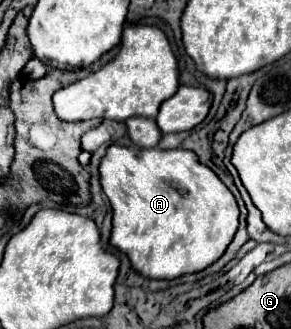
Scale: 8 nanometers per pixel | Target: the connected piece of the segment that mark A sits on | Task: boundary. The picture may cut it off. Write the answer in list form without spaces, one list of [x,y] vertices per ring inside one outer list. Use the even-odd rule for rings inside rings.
[[[110,145],[102,163],[100,163],[100,183],[102,183],[102,189],[104,193],[108,195],[110,199],[110,205],[112,205],[112,211],[114,211],[114,217],[112,217],[112,237],[110,237],[110,243],[114,247],[118,247],[122,253],[128,255],[128,259],[132,261],[132,267],[148,277],[148,279],[176,279],[180,275],[186,275],[186,273],[196,273],[196,271],[202,271],[206,269],[208,265],[212,265],[216,259],[222,257],[222,253],[226,251],[226,247],[233,239],[236,229],[238,229],[238,205],[236,205],[236,199],[230,189],[216,177],[216,173],[212,169],[208,169],[206,165],[202,165],[198,161],[198,157],[194,155],[194,151],[186,151],[186,149],[142,149],[142,147],[122,147],[122,145]],[[146,153],[178,153],[176,157],[164,157],[164,163],[146,163]]]

